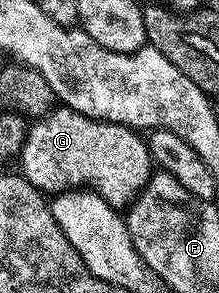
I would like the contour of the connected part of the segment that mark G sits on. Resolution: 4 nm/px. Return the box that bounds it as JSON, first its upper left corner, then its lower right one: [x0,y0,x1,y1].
[18,105,154,208]

